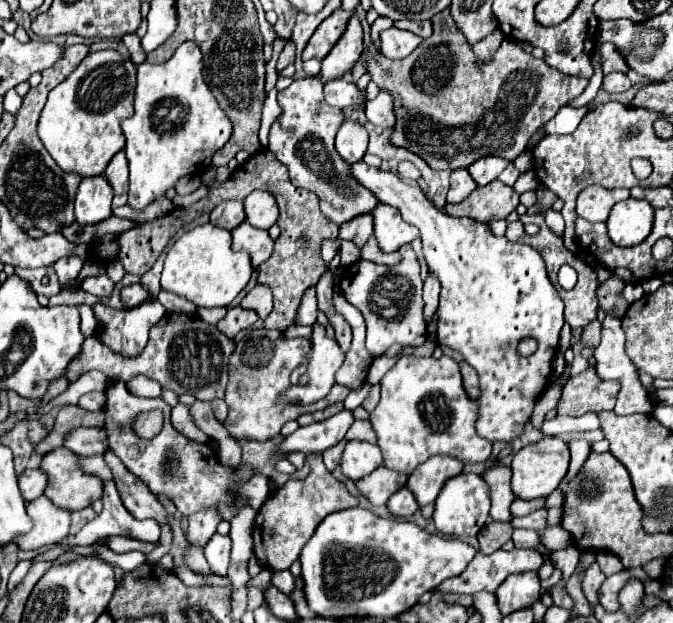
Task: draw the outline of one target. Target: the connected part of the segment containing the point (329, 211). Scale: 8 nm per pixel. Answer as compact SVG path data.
M317 76L293 80L289 88L279 92L277 100L283 112L271 126L269 150L289 168L289 180L299 188L315 192L321 202L321 212L335 224L349 222L361 214L371 214L379 200L371 190L365 190L365 186L349 178L349 164L343 162L333 146L345 116L343 110L333 110L333 106L325 104L323 82Z

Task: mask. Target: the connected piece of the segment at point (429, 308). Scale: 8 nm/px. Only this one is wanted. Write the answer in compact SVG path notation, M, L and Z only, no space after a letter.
M429 274L429 276L425 278L425 286L423 286L423 300L425 300L425 316L427 316L427 320L431 320L431 316L433 316L435 310L437 310L439 290L441 290L441 284L437 282L437 278L433 278L433 276Z

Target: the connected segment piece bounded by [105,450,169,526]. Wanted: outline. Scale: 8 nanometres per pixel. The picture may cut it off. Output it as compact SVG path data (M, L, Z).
M111 450L105 452L105 462L113 470L113 482L117 486L117 492L119 492L125 508L137 520L153 518L153 520L157 520L159 526L169 524L167 510L161 506L157 496L151 494L151 490L139 478L129 474L129 470L123 466L123 462Z

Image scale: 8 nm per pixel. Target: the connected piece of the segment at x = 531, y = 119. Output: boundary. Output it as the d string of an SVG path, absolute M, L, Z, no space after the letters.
M449 8L431 18L433 34L423 40L413 54L401 60L389 60L379 54L379 48L371 42L365 58L365 72L381 88L393 96L395 126L389 136L393 146L405 148L419 158L423 158L433 170L459 170L467 168L471 162L485 156L501 156L505 160L515 160L527 146L529 138L537 132L541 124L551 120L561 106L579 96L587 88L587 80L567 76L543 60L527 54L519 42L505 38L489 62L479 64L467 38L461 34L453 22Z

